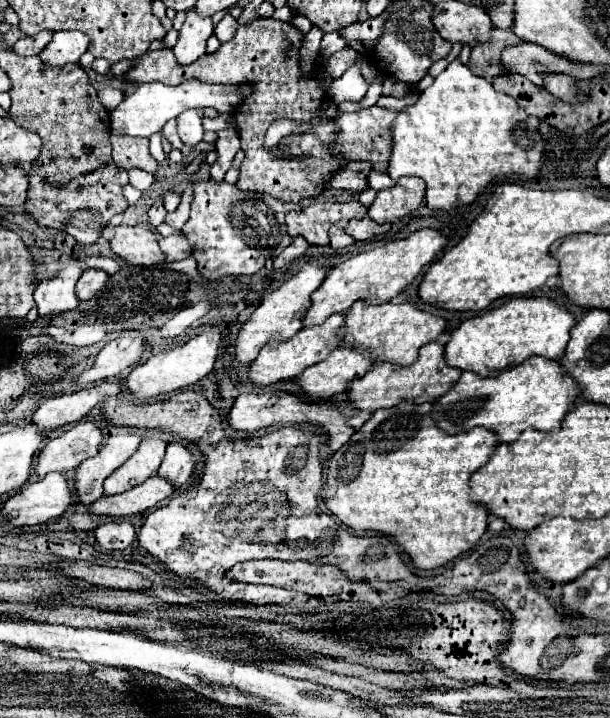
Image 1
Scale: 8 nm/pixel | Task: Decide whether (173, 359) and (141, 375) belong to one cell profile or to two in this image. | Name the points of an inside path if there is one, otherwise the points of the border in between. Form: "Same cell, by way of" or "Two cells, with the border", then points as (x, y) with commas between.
Same cell, by way of (157, 367)

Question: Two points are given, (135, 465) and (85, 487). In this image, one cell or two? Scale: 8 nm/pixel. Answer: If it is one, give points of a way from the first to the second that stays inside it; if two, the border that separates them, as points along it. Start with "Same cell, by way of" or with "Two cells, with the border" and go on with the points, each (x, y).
Two cells, with the border (104, 495), (104, 480), (132, 456), (142, 440)

